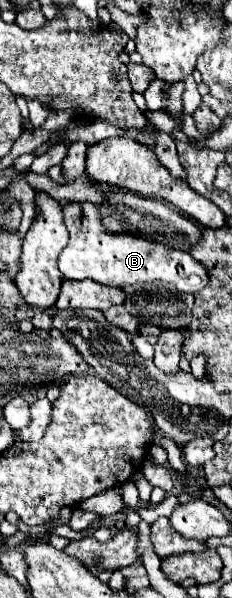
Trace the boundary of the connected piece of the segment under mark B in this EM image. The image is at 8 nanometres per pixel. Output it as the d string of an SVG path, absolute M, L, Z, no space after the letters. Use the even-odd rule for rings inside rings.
M72 202L62 208L66 228L70 232L68 246L58 256L58 268L68 280L94 280L106 286L124 286L138 282L164 280L174 284L180 292L200 292L208 284L206 268L192 260L188 252L168 248L160 242L146 240L134 234L116 234L104 228L100 210L90 202Z

